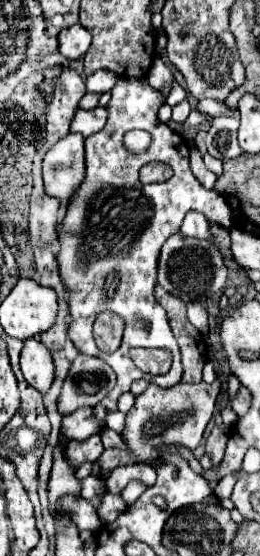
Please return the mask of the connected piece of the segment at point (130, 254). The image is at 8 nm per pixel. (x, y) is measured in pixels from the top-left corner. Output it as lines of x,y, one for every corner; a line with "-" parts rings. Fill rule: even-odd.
121,77
115,87
111,89
111,99
107,105
109,117
107,117
107,125
85,139
85,157
87,157
87,173
85,173
85,181
79,187
77,195
73,197
73,201
69,203
67,215
63,219
63,233
57,239
59,241
59,269
61,269
61,279
65,283
65,287
69,289
69,311
73,317
73,323
69,327
69,339
73,341
73,345
77,347
77,351
85,353
85,355
93,355
93,357
101,357
105,363
109,363
117,375
117,385
113,387
113,391
109,393
109,397
105,397
97,407
95,407
95,417
105,425
105,415
109,411
117,411
117,399
121,393
129,391
131,383
137,379
145,379
149,383
157,383
159,387
173,387
181,383
181,355
179,355
179,347
177,341
171,333
169,321
167,321
167,313
165,309
157,303
157,299
153,297
153,287
157,285
157,257
159,251
163,247
163,243
173,235
179,233
181,223
185,219
185,215
189,211
197,211
203,213
211,223
223,227
223,229
231,229
233,227
233,217
231,217
231,209
229,203
225,201
225,197
221,197
215,191
207,191
191,173
189,169
189,145
185,141
183,135
171,131
165,123
161,123
157,119
157,111
163,105
163,97
157,89
153,89
147,79
125,79
-
131,129
143,129
147,133
151,133
151,145
147,151
143,153
129,153
123,147
123,135
-
149,161
163,161
173,169
173,177
165,183
153,183
153,185
143,185
139,181
139,169
143,165
147,165
-
103,311
113,311
117,315
121,315
125,319
125,333
123,333
123,341
121,347
115,353
103,353
97,349
95,339
93,339
93,321
99,313
-
143,321
149,321
151,327
145,329
-
131,347
151,347
151,349
167,349
173,355
173,363
171,369
167,371
167,375
149,375
143,373
135,367
135,363
129,357
129,349

